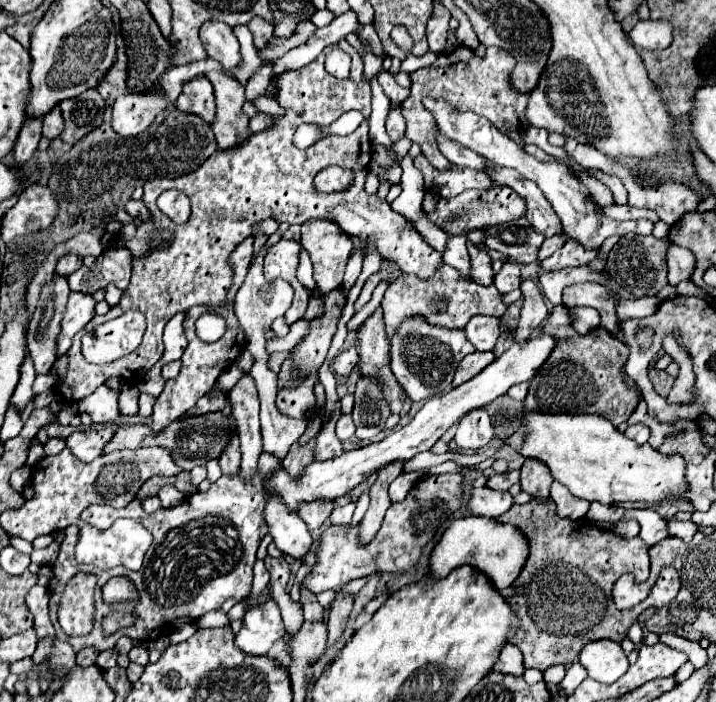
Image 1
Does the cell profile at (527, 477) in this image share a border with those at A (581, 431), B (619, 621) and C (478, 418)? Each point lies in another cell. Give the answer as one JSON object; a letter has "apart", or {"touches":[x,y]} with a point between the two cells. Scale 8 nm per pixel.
{"A":{"touches":[544,464]},"B":{"touches":[541,500]},"C":"apart"}

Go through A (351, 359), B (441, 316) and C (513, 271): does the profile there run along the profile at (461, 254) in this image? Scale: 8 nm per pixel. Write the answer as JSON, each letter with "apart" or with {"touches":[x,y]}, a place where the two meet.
{"A":"apart","B":{"touches":[455,268]},"C":"apart"}

